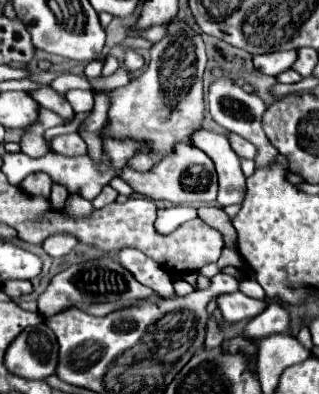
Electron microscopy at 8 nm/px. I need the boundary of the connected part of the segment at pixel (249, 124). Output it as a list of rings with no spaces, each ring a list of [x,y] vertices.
[[[218,79],[218,81],[214,81],[214,83],[210,85],[210,91],[208,91],[208,107],[210,107],[212,119],[214,119],[218,125],[222,125],[224,129],[234,129],[238,135],[242,135],[244,139],[248,139],[250,143],[254,143],[254,145],[258,147],[258,155],[254,157],[254,163],[256,163],[258,169],[276,163],[276,155],[280,155],[280,153],[276,151],[276,147],[270,145],[268,137],[266,137],[264,131],[262,131],[260,119],[262,119],[262,113],[264,113],[266,105],[262,103],[262,99],[260,99],[258,95],[246,93],[242,87],[234,85],[234,83],[228,81],[228,79]]]

